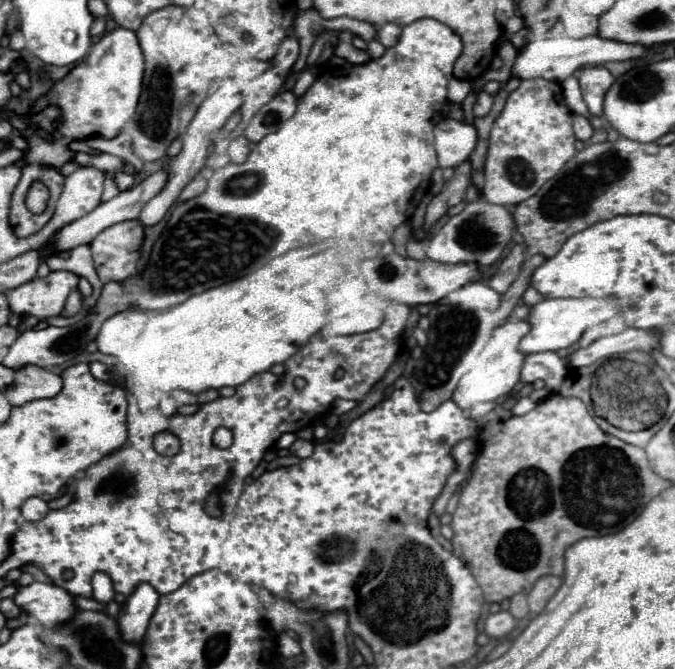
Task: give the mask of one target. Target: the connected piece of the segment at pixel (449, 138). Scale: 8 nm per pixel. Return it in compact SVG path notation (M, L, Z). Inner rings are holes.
M443 118L435 126L435 152L441 168L455 168L469 158L477 144L477 130L471 124Z

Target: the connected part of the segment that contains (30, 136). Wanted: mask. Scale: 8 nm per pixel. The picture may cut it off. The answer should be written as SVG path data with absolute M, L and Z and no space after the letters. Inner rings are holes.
M115 28L113 32L103 34L97 44L93 44L89 56L81 64L77 64L67 78L57 82L47 96L37 100L33 112L37 112L37 108L45 108L45 104L57 104L61 108L61 116L65 116L65 124L61 124L61 132L53 134L55 142L47 142L39 138L33 132L35 126L23 132L23 136L29 140L29 150L25 154L27 166L21 170L21 180L13 192L11 214L9 214L9 220L17 236L31 236L39 232L47 224L47 220L53 216L55 202L61 194L63 180L65 180L59 174L59 168L71 162L73 158L73 152L69 150L67 144L81 136L89 136L89 132L101 132L101 136L115 136L133 118L133 112L137 108L137 100L141 94L143 68L145 68L143 52L139 48L135 32L127 28ZM45 166L51 166L51 168L45 168ZM35 180L41 180L49 188L49 194L51 194L47 200L47 208L41 214L33 214L25 206L27 190Z

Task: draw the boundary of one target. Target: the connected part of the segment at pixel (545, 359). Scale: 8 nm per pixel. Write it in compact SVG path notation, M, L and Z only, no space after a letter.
M539 352L527 356L521 368L521 380L533 384L535 380L545 380L549 392L559 392L567 374L567 364L555 352Z

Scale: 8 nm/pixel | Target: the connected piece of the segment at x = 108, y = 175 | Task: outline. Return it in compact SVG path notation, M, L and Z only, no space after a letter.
M105 172L105 192L103 192L103 200L111 200L113 196L117 196L119 194L119 188L117 188L117 184L115 184L115 172Z

